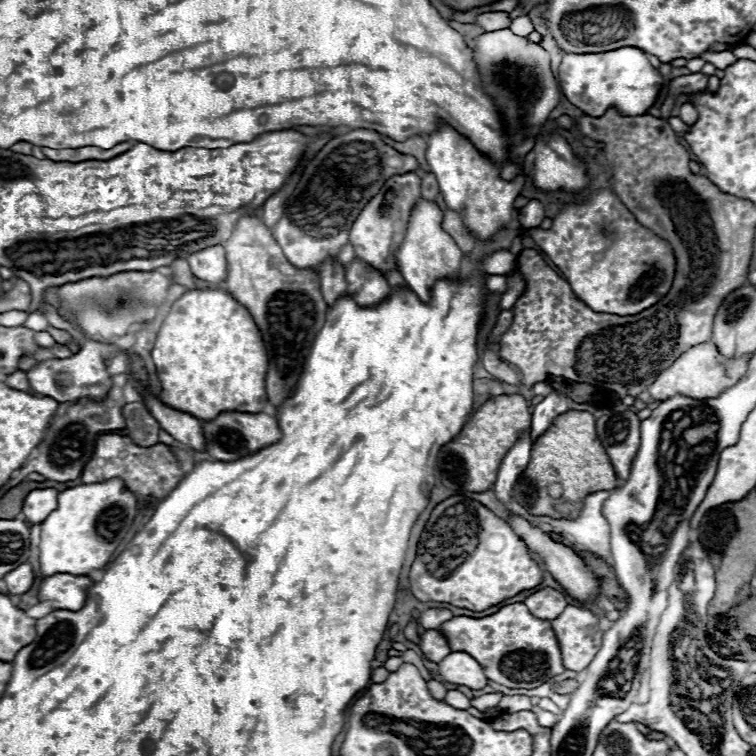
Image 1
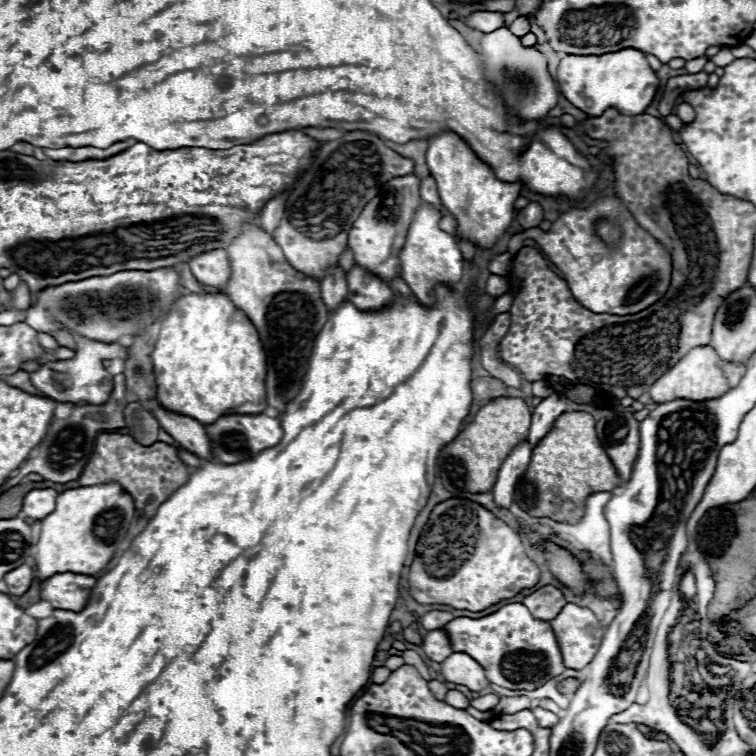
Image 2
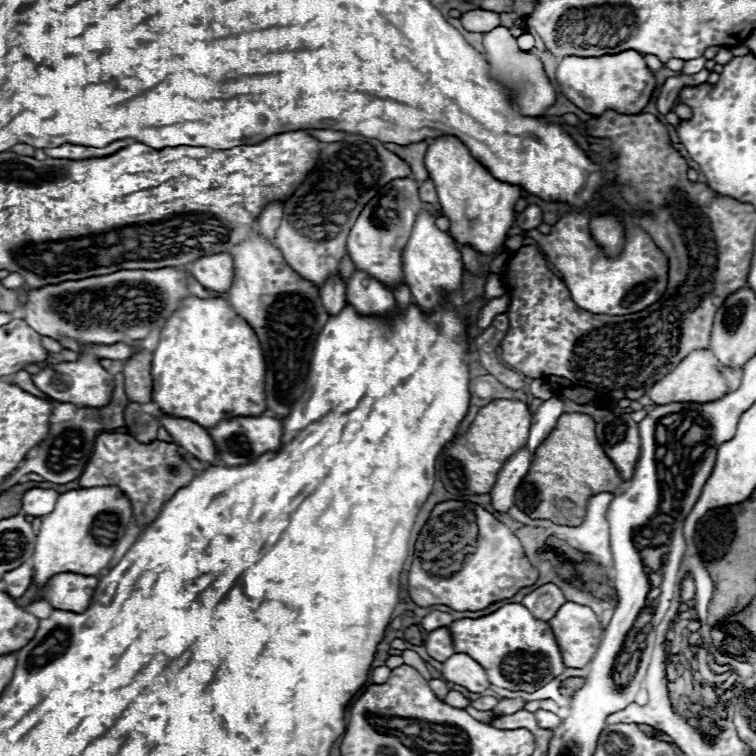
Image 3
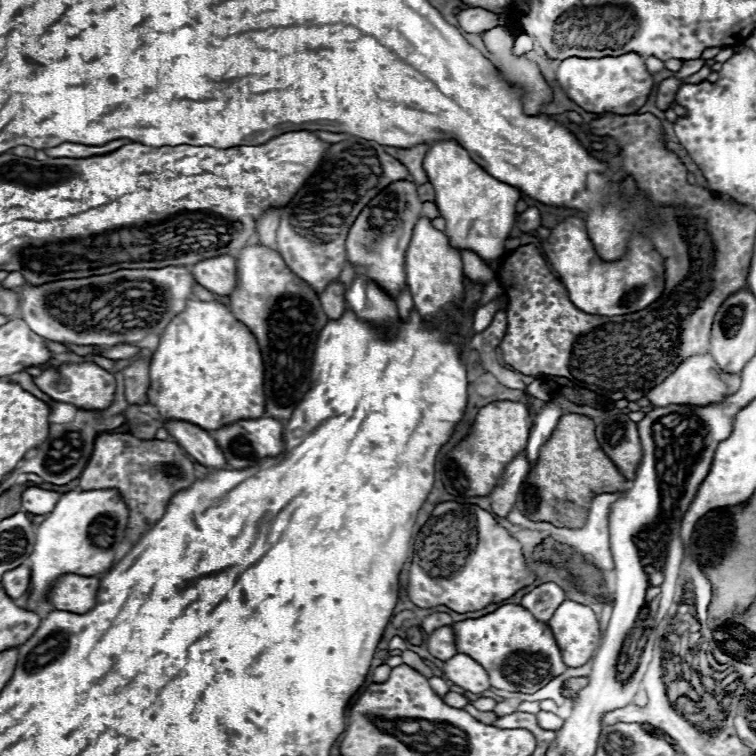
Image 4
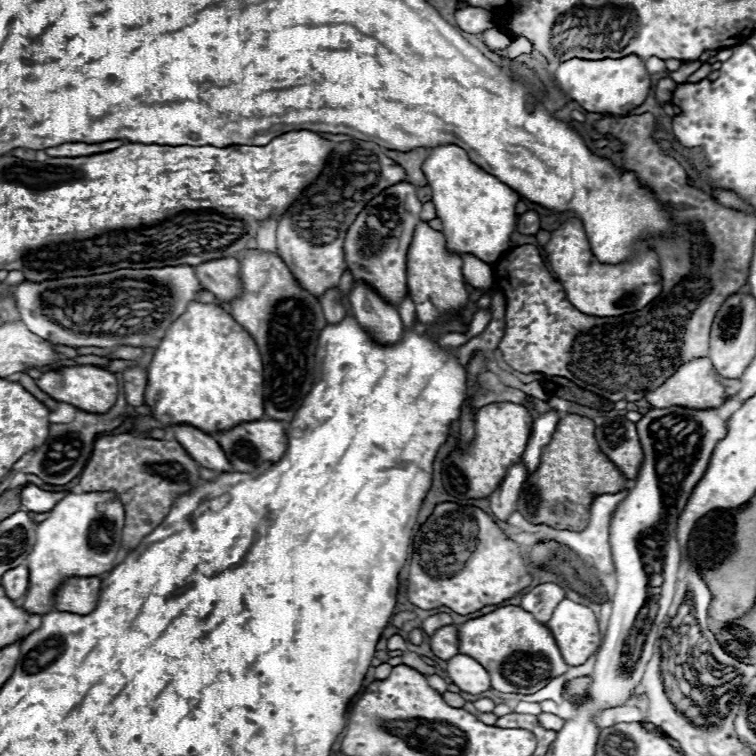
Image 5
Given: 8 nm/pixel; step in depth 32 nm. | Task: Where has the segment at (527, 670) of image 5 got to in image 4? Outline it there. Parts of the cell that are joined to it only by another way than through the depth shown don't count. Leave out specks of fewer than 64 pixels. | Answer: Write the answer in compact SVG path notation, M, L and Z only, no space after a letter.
M506 604L496 612L456 622L452 626L456 632L458 652L476 658L476 662L480 662L484 670L488 670L490 684L498 690L534 694L552 678L564 674L568 668L548 624L536 620L526 608L518 604Z

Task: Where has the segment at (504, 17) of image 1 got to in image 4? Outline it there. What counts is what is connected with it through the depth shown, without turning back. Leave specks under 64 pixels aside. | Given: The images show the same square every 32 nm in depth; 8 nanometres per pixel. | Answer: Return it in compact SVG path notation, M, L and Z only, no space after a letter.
M466 8L458 12L458 24L464 32L470 34L482 34L484 30L498 26L498 16L494 12L488 12L484 8Z

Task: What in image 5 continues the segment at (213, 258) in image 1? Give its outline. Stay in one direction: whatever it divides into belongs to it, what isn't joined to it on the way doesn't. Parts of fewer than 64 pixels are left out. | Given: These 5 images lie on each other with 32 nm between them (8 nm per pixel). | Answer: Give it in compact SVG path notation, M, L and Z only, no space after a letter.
M220 258L204 262L194 270L204 288L212 292L220 302L230 304L240 296L242 280L240 280L240 262L236 258Z

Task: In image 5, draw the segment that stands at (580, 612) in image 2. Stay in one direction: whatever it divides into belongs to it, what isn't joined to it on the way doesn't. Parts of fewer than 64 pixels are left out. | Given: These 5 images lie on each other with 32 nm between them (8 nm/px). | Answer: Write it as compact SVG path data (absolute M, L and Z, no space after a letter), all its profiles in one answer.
M564 598L546 626L556 634L562 658L570 666L584 664L600 648L602 634L598 630L598 620L588 606Z

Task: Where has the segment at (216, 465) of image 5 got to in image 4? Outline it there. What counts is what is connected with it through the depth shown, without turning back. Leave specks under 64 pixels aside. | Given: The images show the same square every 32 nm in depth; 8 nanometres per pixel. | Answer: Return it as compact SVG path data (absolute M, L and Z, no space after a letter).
M166 422L164 426L174 436L174 440L186 450L186 454L198 464L218 470L228 468L220 446L216 446L216 440L206 430L190 422Z

